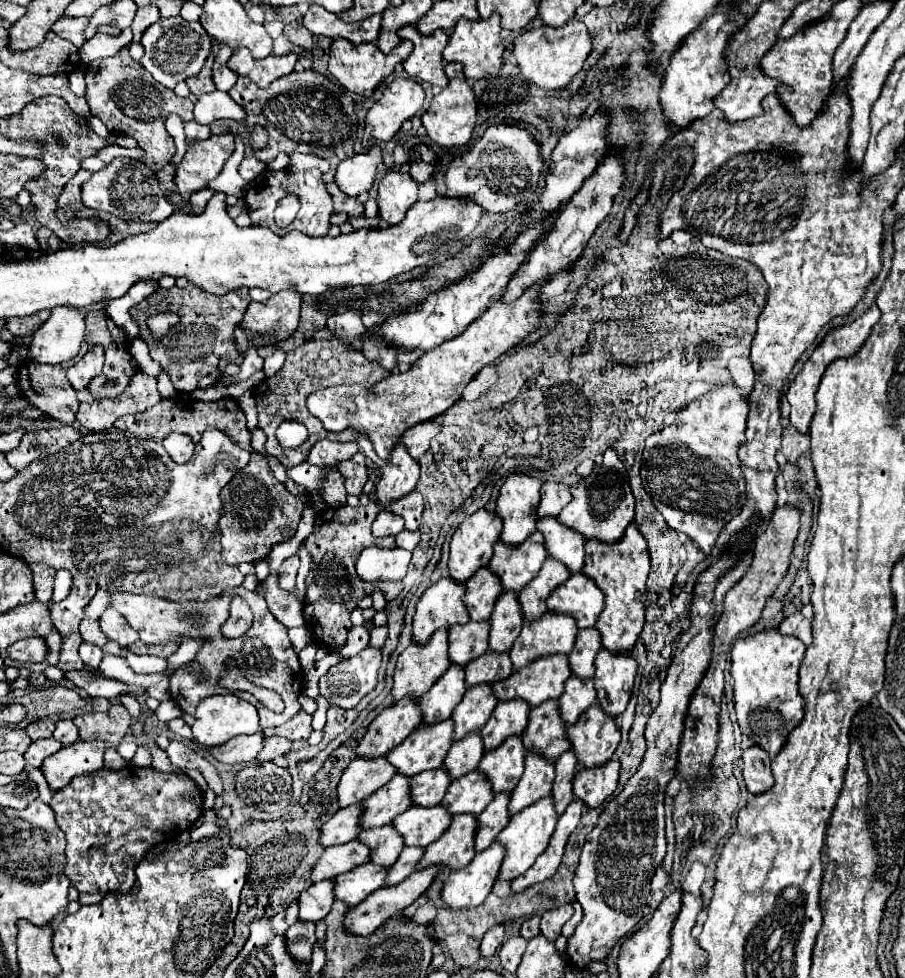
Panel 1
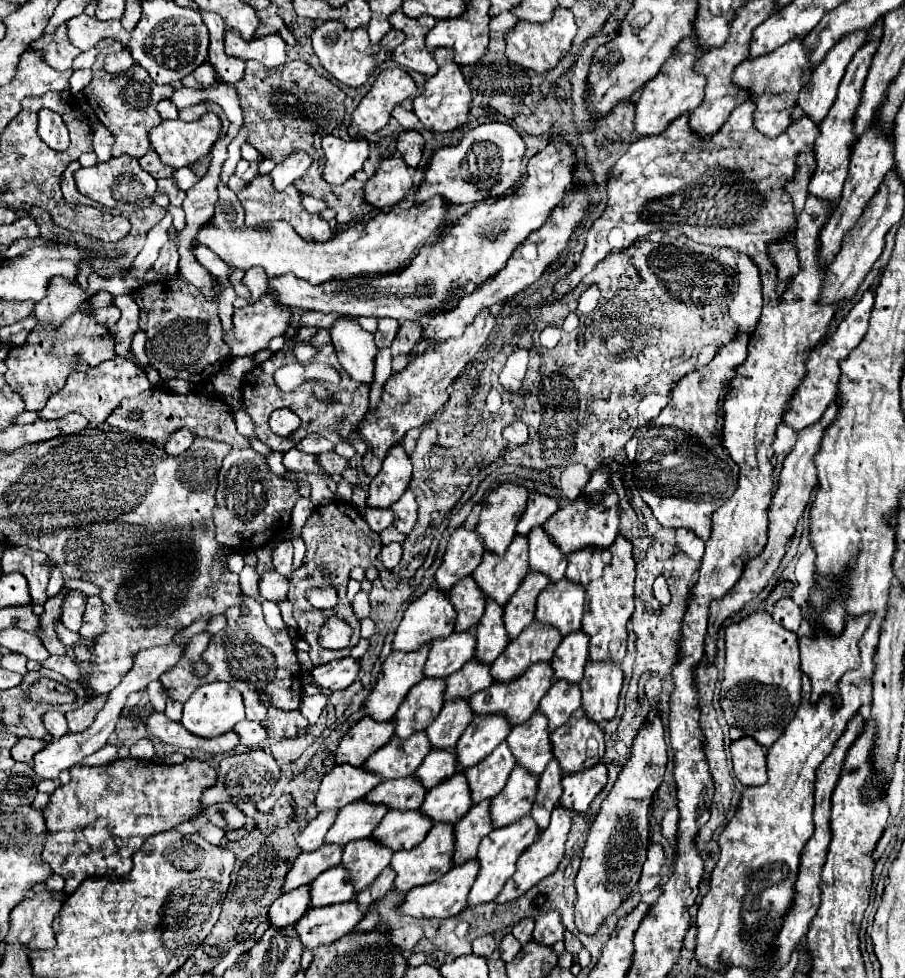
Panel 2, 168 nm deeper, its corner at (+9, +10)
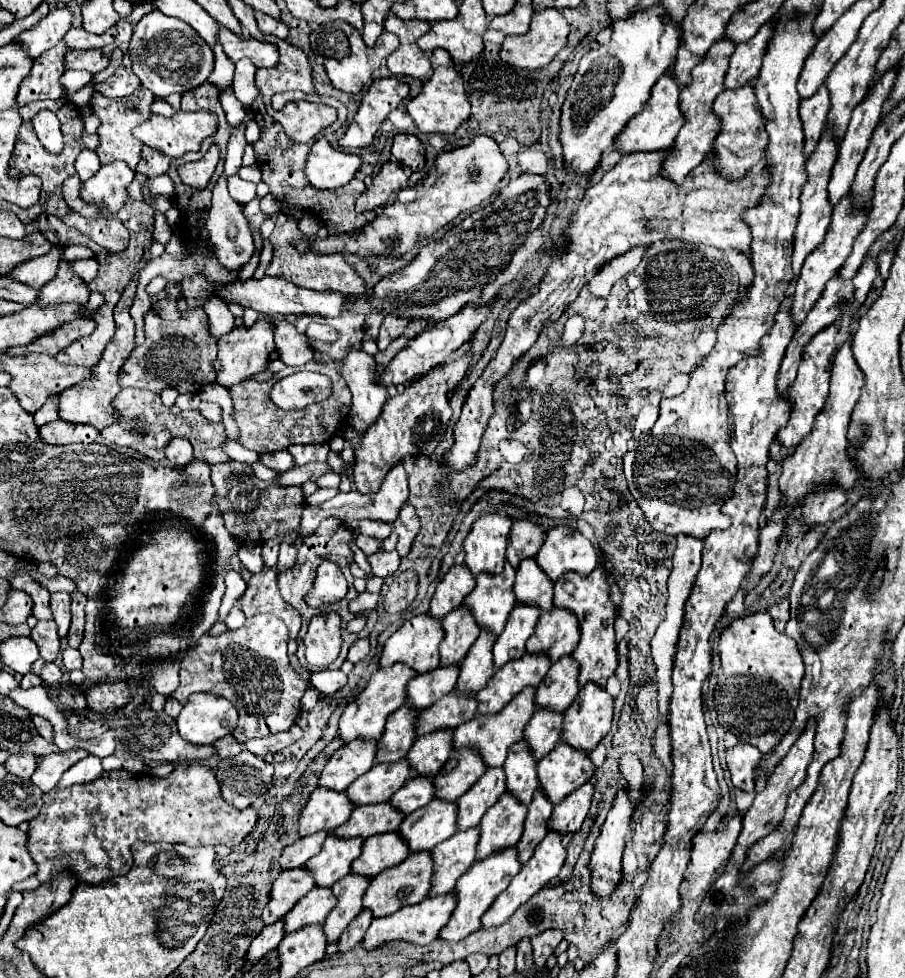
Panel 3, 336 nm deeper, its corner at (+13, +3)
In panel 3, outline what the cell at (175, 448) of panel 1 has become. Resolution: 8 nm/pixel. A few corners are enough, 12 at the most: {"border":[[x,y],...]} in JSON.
{"border":[[174,438],[166,446],[168,464],[186,466],[192,446],[186,438]]}

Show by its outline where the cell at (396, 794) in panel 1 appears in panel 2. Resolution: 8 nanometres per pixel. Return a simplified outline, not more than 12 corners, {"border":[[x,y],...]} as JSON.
{"border":[[350,803],[338,811],[324,843],[368,839],[388,807]]}

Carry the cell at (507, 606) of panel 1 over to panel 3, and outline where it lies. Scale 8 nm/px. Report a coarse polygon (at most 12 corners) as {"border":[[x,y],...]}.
{"border":[[482,630],[460,662],[458,694],[484,688],[494,674],[496,634]]}

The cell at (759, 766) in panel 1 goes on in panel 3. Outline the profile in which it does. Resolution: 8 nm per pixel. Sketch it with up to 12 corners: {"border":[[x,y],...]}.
{"border":[[738,742],[726,752],[732,784],[754,792],[760,750]]}

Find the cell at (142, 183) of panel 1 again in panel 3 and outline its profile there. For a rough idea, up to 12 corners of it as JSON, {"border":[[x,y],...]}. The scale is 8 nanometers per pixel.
{"border":[[126,162],[102,166],[80,188],[88,204],[116,216],[134,172]]}

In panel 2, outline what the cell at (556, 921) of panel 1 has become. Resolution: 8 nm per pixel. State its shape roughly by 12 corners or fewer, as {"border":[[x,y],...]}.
{"border":[[558,911],[536,917],[534,941],[552,947],[564,939]]}

